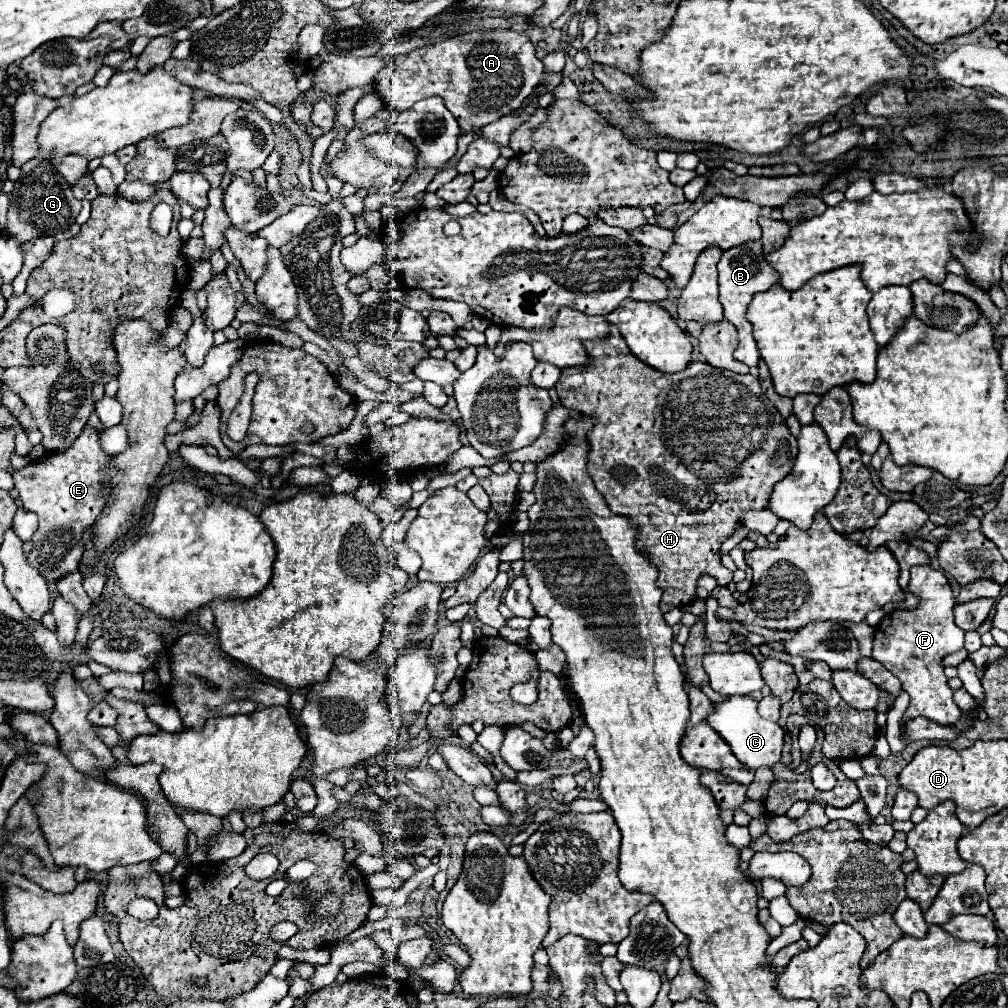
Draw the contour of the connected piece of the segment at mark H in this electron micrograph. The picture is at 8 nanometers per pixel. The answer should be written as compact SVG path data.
M611 336L603 342L585 342L585 350L589 354L589 362L585 366L575 366L575 368L565 368L561 370L561 378L557 382L557 394L559 400L565 408L581 412L589 418L595 420L595 426L587 432L587 440L589 440L589 464L587 464L587 472L595 484L595 488L603 494L607 506L611 508L613 514L619 516L629 516L633 526L639 528L637 532L637 540L635 546L637 550L645 550L647 558L651 564L657 566L659 570L659 578L657 578L657 588L663 592L661 596L661 612L669 612L671 608L683 608L687 606L691 600L695 600L695 588L697 588L697 580L704 575L710 575L716 578L718 586L728 586L732 581L733 572L723 566L720 558L721 544L725 542L725 538L739 528L739 518L747 512L747 510L763 510L769 498L769 492L773 490L773 486L783 480L789 470L793 468L793 460L797 454L797 440L789 434L781 414L777 412L777 408L767 400L767 396L763 394L759 380L751 374L741 376L735 372L721 372L719 368L713 368L709 364L703 362L691 362L689 368L685 368L685 372L677 372L673 376L669 374L661 374L655 372L653 368L649 368L647 364L641 364L641 360L637 360L623 336Z

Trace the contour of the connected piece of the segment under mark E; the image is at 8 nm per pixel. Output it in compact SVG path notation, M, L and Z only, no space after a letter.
M85 426L77 442L63 454L47 452L41 458L29 462L25 468L9 468L13 476L15 488L23 500L23 506L39 516L39 528L31 538L33 550L27 554L29 564L41 572L47 582L61 580L71 572L79 570L79 562L83 556L83 532L93 526L107 500L103 496L105 486L101 484L103 476L111 476L113 480L121 478L119 470L107 472L109 456L101 452L99 432L95 428Z

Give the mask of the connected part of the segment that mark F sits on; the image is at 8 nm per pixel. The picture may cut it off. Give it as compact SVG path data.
M913 566L909 590L919 598L919 606L909 611L910 616L895 616L893 618L895 622L879 622L875 626L871 658L881 662L889 672L893 672L901 680L901 688L911 698L909 708L905 710L905 716L901 718L901 726L905 726L907 720L913 720L917 716L925 716L929 720L935 720L937 724L955 724L961 716L961 710L955 706L953 690L947 686L947 678L943 674L943 658L947 654L953 654L963 648L963 630L957 628L954 622L955 598L953 589L949 586L945 574L935 570L933 566Z

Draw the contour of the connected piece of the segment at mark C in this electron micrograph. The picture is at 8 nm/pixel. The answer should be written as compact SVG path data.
M729 696L725 702L715 704L715 710L707 716L707 722L715 732L731 746L737 760L747 768L761 768L761 766L773 766L781 760L781 748L783 748L783 728L775 722L769 722L759 716L757 712L757 700L751 696Z

